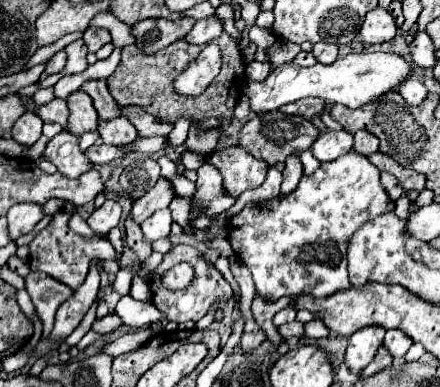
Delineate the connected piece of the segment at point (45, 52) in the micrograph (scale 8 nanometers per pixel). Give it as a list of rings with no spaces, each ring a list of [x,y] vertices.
[[[85,30],[67,34],[53,44],[38,48],[31,59],[29,59],[25,64],[25,70],[30,69],[35,65],[47,62],[54,54],[64,50],[68,44],[82,38],[84,31]]]

